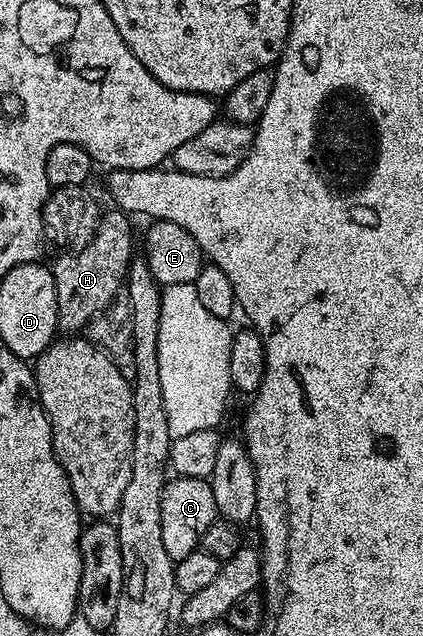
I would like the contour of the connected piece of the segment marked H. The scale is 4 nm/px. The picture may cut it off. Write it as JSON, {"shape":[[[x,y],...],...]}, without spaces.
{"shape":[[[112,208],[109,214],[107,211],[101,217],[98,228],[86,248],[61,253],[59,255],[61,258],[57,262],[53,261],[51,263],[52,275],[54,276],[54,292],[58,292],[58,316],[56,317],[56,325],[61,331],[83,331],[87,327],[88,322],[94,320],[94,316],[98,316],[111,302],[116,301],[128,277],[128,266],[134,261],[134,254],[132,254],[131,221],[133,222],[133,219],[125,211],[119,208]]]}

